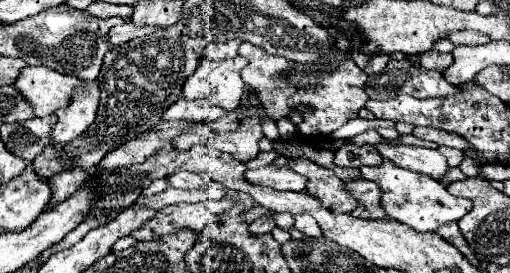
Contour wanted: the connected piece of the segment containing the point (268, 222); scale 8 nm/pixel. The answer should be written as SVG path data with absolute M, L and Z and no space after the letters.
M264 215L264 217L260 217L258 221L250 223L250 225L248 225L248 231L254 233L254 235L262 235L262 233L270 233L270 231L274 229L274 225L276 225L274 219L268 217L268 215Z

